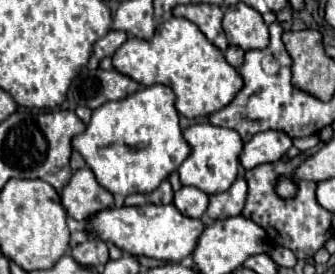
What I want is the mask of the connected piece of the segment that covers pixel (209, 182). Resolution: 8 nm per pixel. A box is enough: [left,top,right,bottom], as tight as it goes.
[177,123,243,195]

